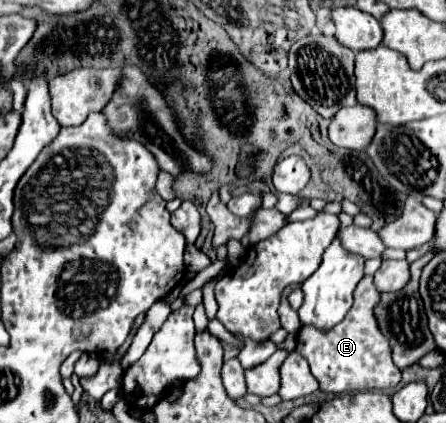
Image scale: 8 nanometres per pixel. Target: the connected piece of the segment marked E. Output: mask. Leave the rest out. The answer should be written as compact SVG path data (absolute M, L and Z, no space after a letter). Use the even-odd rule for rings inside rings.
M365 275L355 289L355 303L347 317L329 331L317 331L317 327L301 327L297 333L295 351L301 353L309 365L313 377L319 381L319 389L325 393L387 389L401 381L401 371L391 359L391 347L385 335L381 335L375 305L381 301L373 277Z

